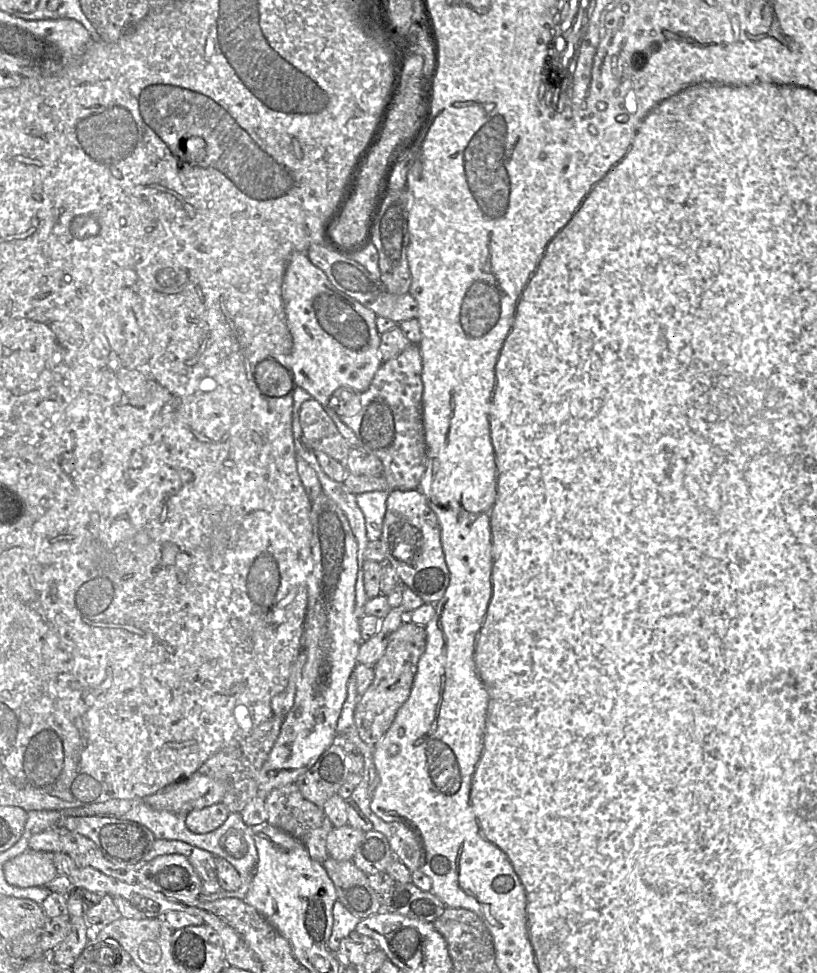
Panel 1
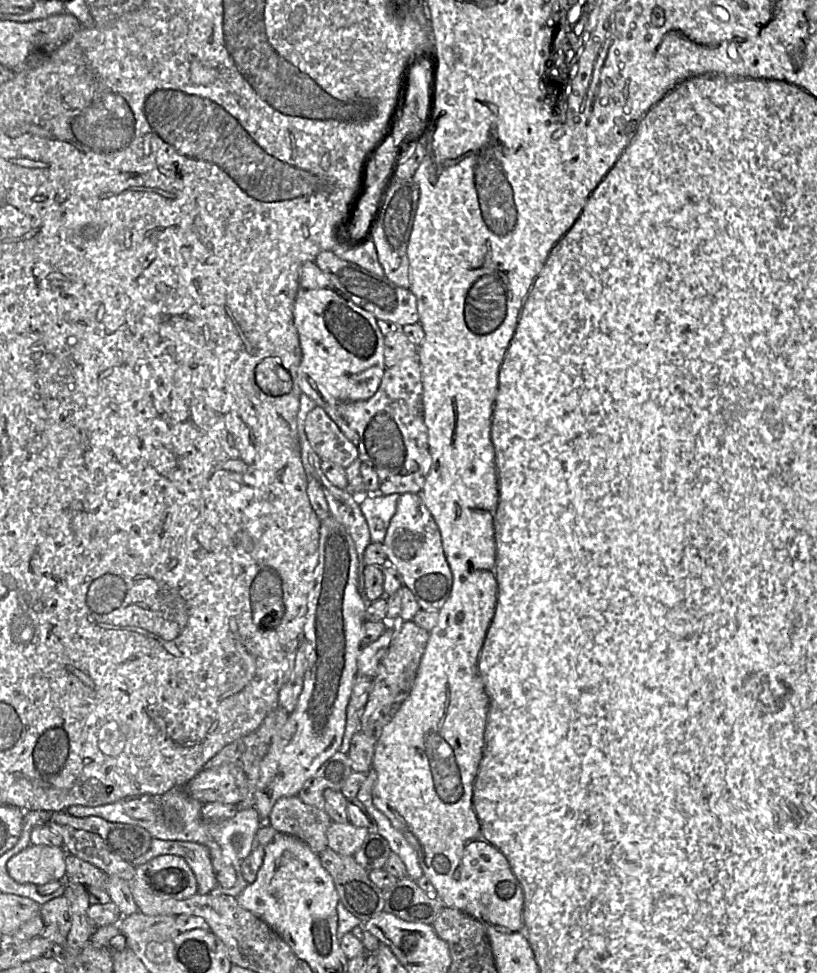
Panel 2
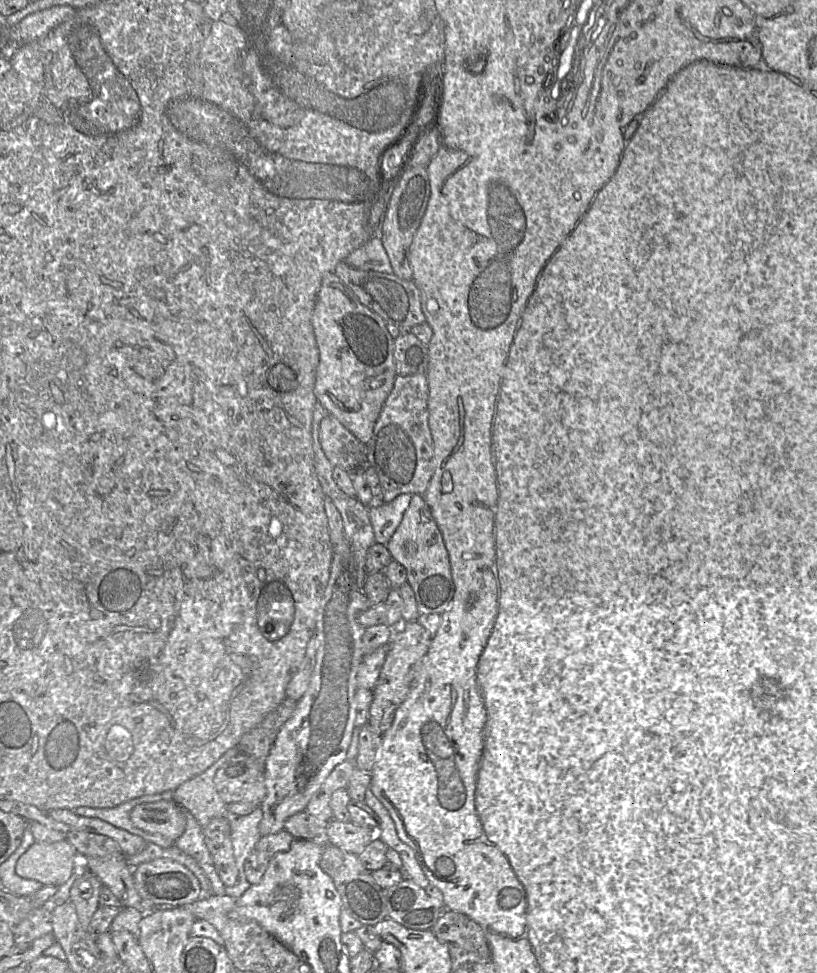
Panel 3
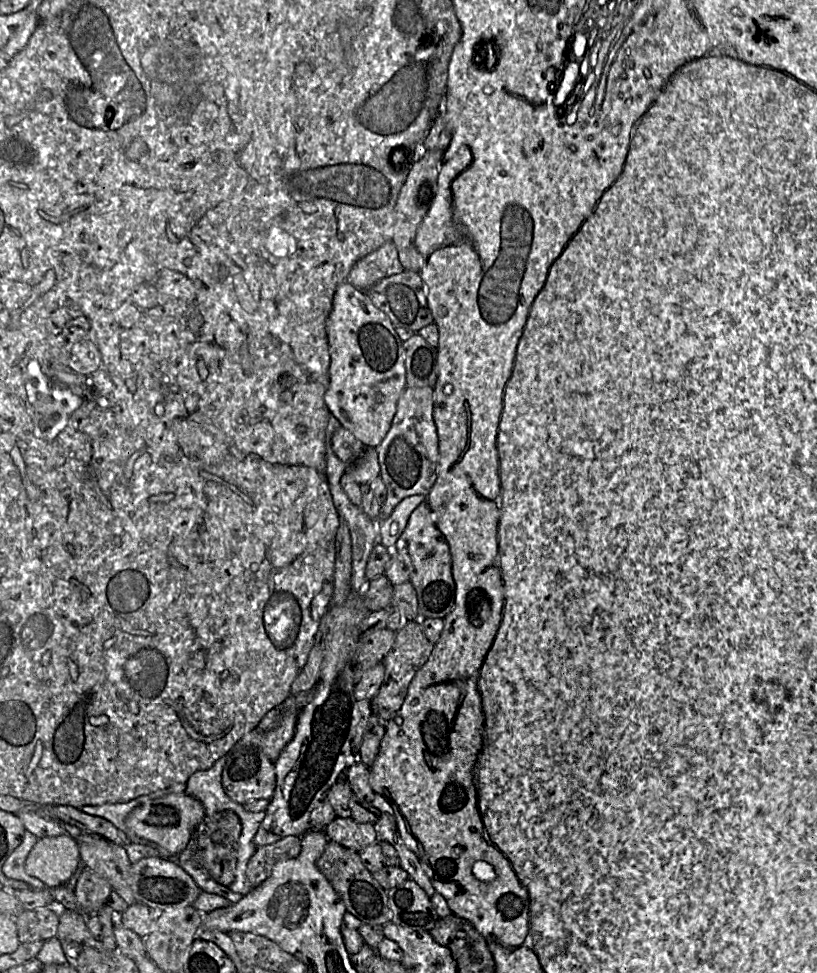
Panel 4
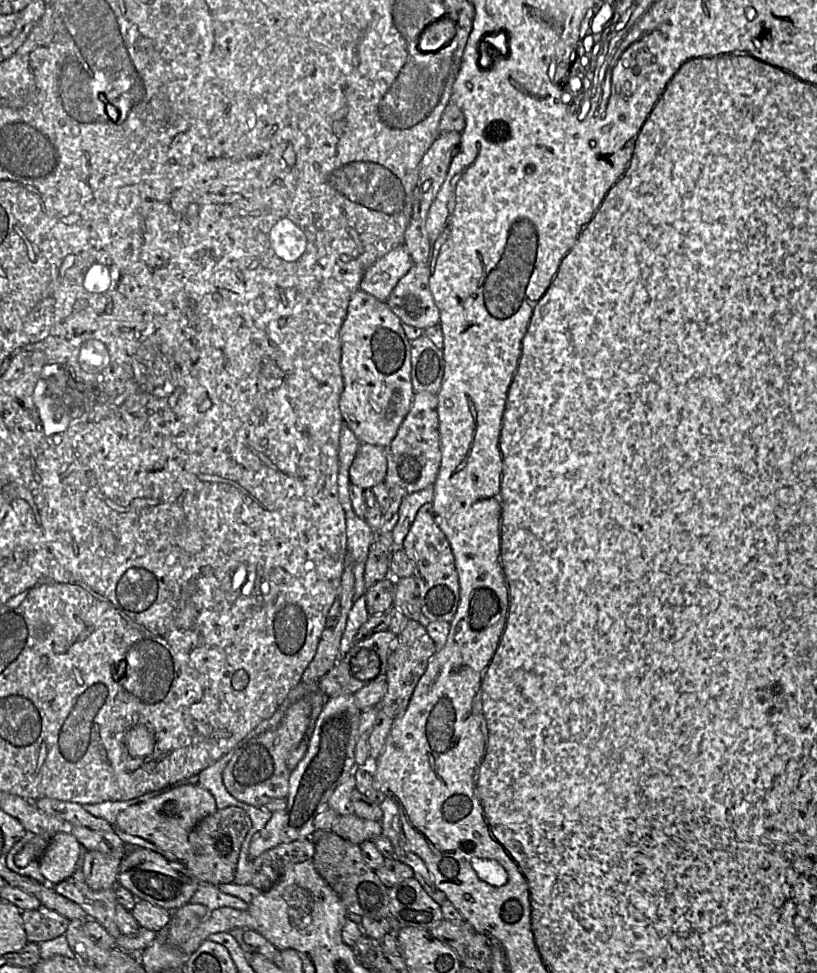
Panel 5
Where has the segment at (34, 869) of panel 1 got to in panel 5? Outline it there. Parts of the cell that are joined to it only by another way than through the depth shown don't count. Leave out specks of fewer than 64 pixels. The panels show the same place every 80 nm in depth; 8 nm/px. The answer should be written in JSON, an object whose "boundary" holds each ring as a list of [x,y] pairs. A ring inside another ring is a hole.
{"boundary":[[[69,829],[55,833],[39,859],[40,873],[48,885],[57,885],[69,878],[76,870],[82,846]]]}

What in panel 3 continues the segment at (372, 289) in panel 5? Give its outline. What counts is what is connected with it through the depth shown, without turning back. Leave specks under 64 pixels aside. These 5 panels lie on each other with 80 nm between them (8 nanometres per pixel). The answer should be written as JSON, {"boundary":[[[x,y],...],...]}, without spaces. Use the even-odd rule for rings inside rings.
{"boundary":[[[379,236],[371,237],[364,245],[351,252],[345,262],[355,268],[382,273],[393,272]]]}

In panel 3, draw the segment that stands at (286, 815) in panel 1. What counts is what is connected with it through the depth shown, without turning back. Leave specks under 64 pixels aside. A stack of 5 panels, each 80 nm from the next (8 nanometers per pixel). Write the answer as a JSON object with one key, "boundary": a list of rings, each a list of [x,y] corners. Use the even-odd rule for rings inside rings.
{"boundary":[[[302,811],[285,821],[284,830],[289,832],[294,839],[308,840],[324,847],[328,844],[327,825],[328,822]]]}

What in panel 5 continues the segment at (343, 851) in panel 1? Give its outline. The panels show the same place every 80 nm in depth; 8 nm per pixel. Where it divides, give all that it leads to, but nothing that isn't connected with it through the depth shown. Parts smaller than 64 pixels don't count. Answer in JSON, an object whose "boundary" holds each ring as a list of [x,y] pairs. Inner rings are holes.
{"boundary":[[[350,814],[337,816],[331,832],[353,844],[360,845],[381,836],[382,826],[380,821],[367,820]]]}

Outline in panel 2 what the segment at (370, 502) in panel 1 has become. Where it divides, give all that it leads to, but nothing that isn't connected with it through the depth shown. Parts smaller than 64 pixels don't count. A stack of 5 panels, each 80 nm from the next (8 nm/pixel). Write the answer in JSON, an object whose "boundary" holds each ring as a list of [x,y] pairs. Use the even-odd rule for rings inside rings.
{"boundary":[[[380,493],[357,495],[360,508],[369,527],[371,542],[384,542],[390,521],[396,512],[400,495],[382,495]]]}

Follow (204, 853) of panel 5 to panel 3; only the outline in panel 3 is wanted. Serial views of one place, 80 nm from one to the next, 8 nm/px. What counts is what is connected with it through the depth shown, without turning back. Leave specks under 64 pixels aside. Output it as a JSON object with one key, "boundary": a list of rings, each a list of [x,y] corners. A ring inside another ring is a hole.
{"boundary":[[[223,817],[212,818],[202,827],[202,833],[221,882],[226,887],[234,886],[237,883],[238,870],[229,821]]]}

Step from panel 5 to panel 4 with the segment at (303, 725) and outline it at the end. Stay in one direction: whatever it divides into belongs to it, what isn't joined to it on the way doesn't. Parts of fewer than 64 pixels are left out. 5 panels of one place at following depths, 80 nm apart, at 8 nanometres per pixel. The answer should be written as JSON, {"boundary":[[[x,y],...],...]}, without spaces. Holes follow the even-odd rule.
{"boundary":[[[240,740],[232,747],[230,757],[225,764],[221,783],[227,796],[236,803],[244,804],[256,799],[268,799],[273,796],[276,778],[274,762],[257,745],[241,745]]]}

